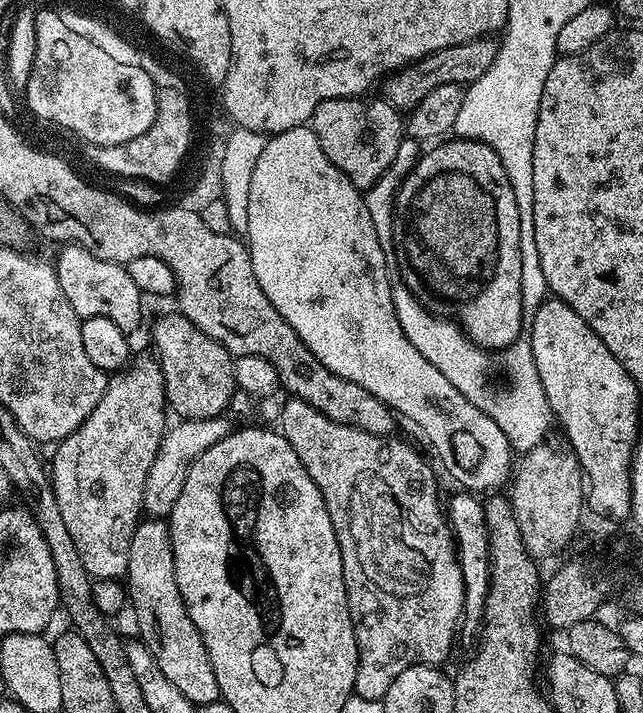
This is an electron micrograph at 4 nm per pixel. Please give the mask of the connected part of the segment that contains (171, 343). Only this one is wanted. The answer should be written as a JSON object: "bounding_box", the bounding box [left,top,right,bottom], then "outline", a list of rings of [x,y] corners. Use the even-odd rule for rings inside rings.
{"bounding_box":[152,310,238,420],"outline":[[[176,310],[153,322],[152,340],[156,343],[154,355],[164,375],[164,399],[167,407],[177,412],[180,420],[213,420],[215,416],[224,416],[229,411],[232,398],[238,392],[232,369],[234,358],[217,340],[210,338],[210,334],[202,334],[202,330],[198,330],[190,318],[181,316]]]}

